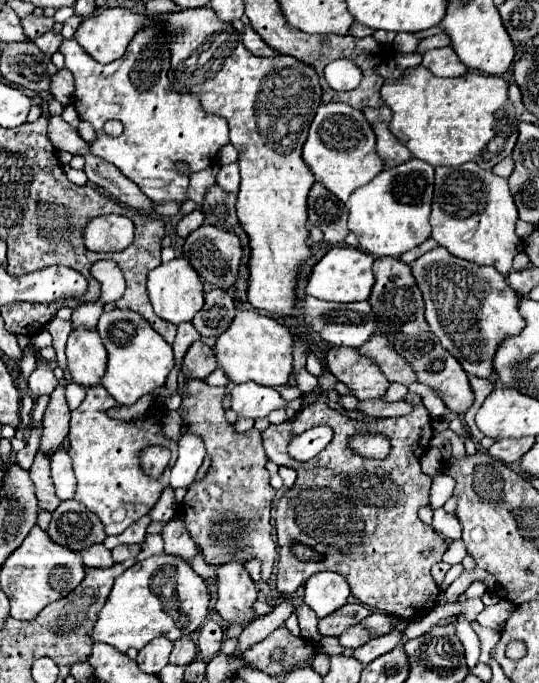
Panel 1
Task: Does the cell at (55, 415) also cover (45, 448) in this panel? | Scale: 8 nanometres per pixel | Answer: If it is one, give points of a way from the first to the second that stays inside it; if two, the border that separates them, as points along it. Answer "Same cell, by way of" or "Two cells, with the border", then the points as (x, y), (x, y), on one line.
Same cell, by way of (55, 432)

